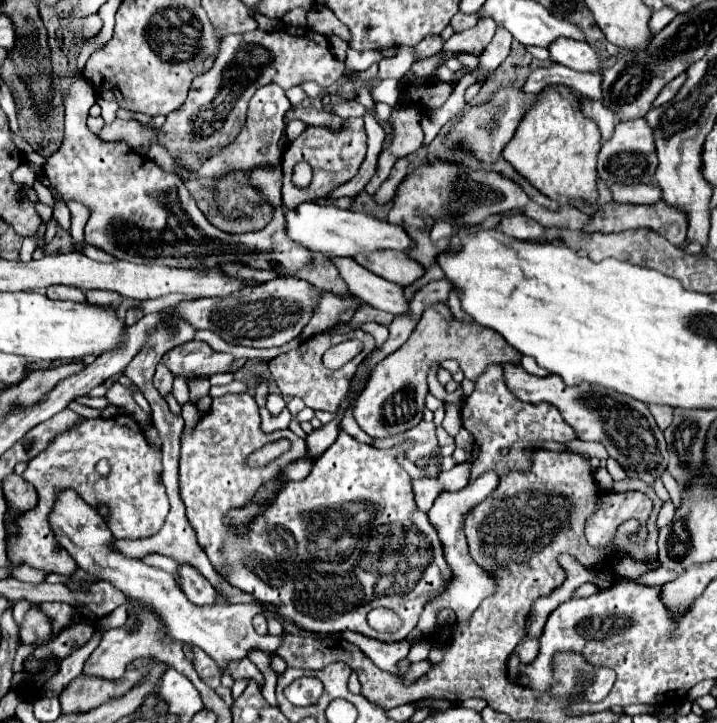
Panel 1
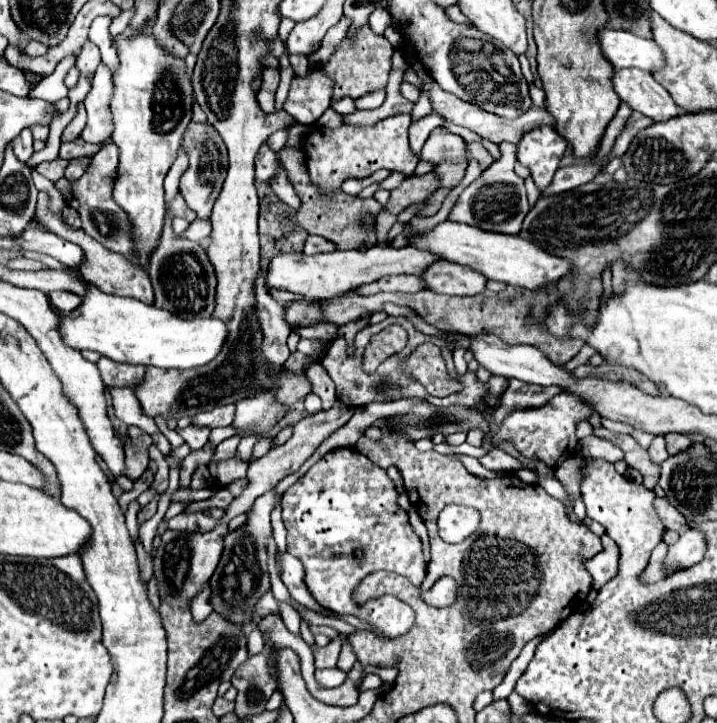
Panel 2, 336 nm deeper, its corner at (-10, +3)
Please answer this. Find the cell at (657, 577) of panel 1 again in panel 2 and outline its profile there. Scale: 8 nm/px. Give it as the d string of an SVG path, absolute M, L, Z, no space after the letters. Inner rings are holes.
M659 542L659 546L655 546L655 550L653 550L653 554L651 554L649 566L647 566L645 572L641 574L643 584L653 584L653 582L659 582L661 578L665 578L665 572L663 572L665 554L667 554L667 544L665 544L665 542Z

